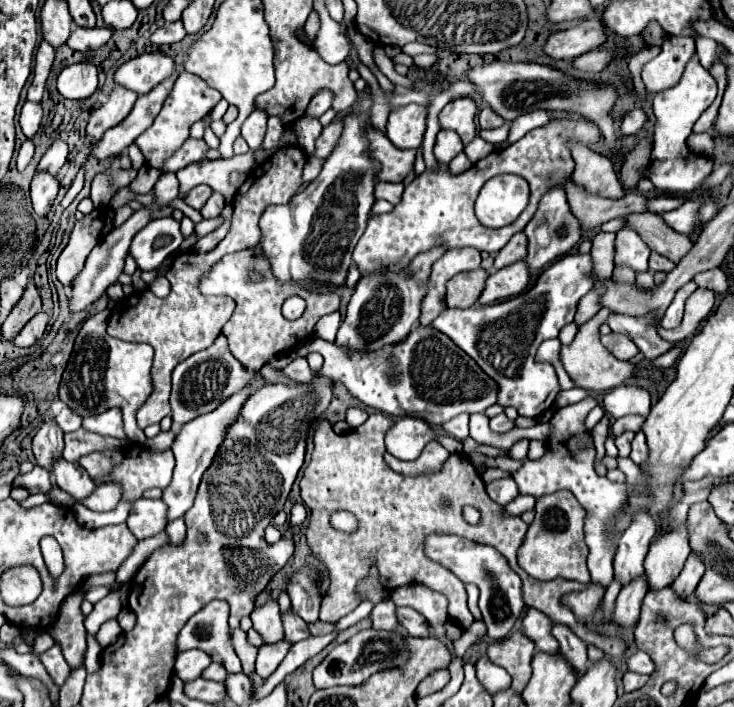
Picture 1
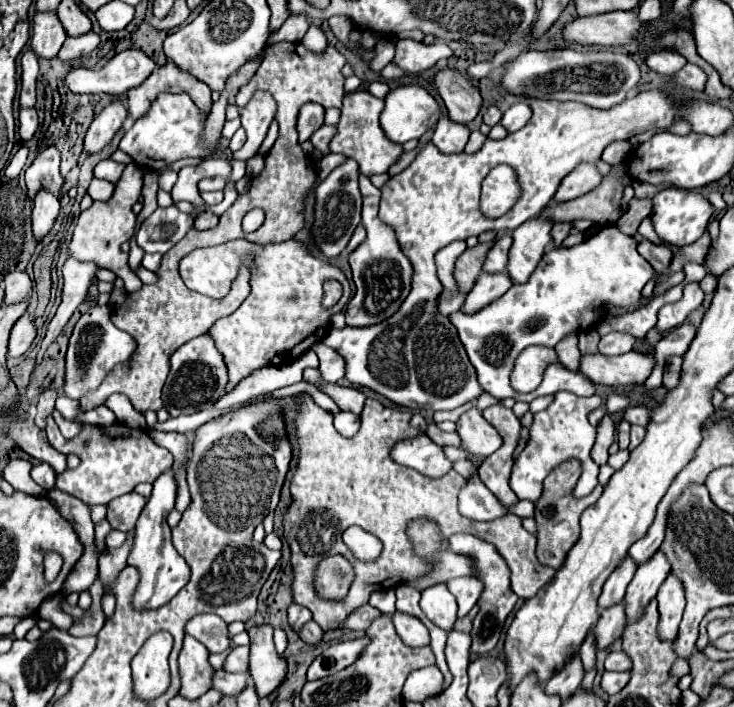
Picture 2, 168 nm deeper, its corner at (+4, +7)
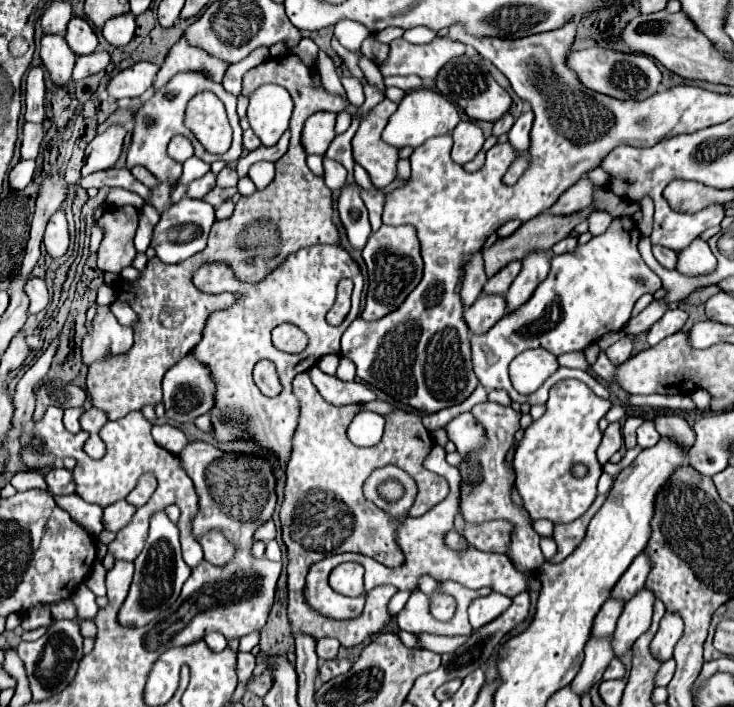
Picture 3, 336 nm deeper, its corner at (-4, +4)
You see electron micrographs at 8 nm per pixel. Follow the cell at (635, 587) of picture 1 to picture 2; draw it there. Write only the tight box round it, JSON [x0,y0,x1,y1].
[593,603,625,651]

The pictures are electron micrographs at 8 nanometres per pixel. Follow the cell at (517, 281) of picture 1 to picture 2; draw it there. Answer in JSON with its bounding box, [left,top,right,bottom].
[461,273,513,313]

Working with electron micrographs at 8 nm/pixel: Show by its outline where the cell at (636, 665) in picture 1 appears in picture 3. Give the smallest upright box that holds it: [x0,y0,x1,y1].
[603,658,625,680]

